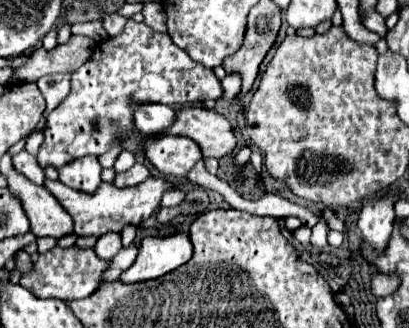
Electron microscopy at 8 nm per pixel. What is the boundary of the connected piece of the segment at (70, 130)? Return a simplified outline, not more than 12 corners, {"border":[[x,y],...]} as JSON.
{"border":[[128,19],[72,73],[36,155],[100,157],[138,103],[220,99],[212,69]]}

